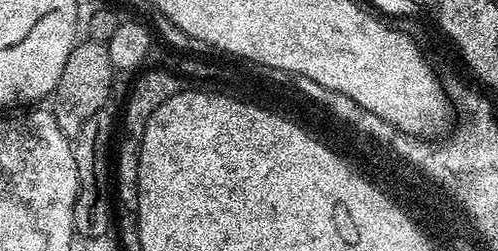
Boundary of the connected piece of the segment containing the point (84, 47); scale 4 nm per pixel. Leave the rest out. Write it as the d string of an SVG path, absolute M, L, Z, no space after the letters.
M82 38L75 43L72 54L68 54L68 62L64 62L64 74L60 74L60 82L52 93L56 126L60 126L65 136L77 138L80 130L84 130L84 122L111 103L110 91L115 77L116 69L103 41Z

